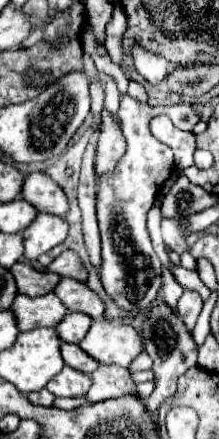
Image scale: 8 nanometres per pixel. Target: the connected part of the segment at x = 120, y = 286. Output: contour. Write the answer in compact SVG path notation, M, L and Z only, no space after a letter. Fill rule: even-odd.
M124 95L120 101L118 117L122 133L126 137L126 153L116 163L114 173L104 173L98 179L98 199L96 199L96 217L100 225L102 239L102 265L100 279L106 293L126 311L144 309L160 291L162 265L158 255L152 249L152 241L146 229L146 213L152 209L162 183L174 169L172 149L160 143L150 133L150 121L156 115L168 115L178 129L192 131L200 121L200 113L192 105L172 105L172 107L150 107L138 99Z

